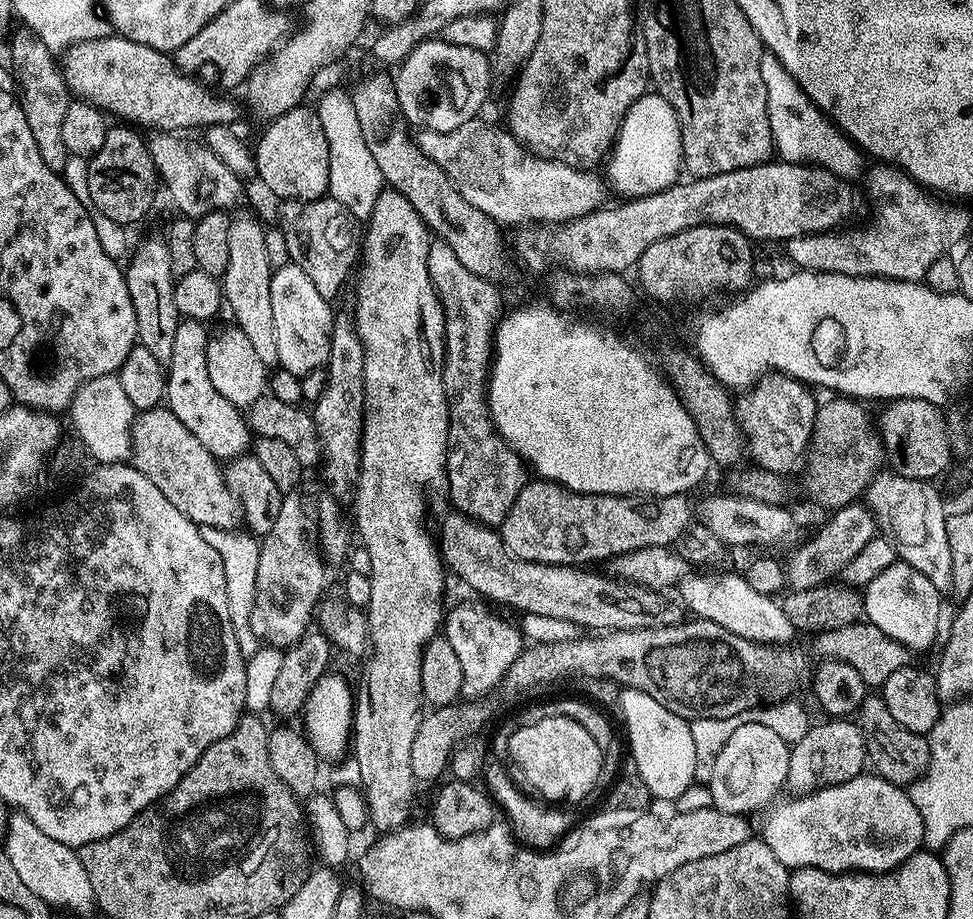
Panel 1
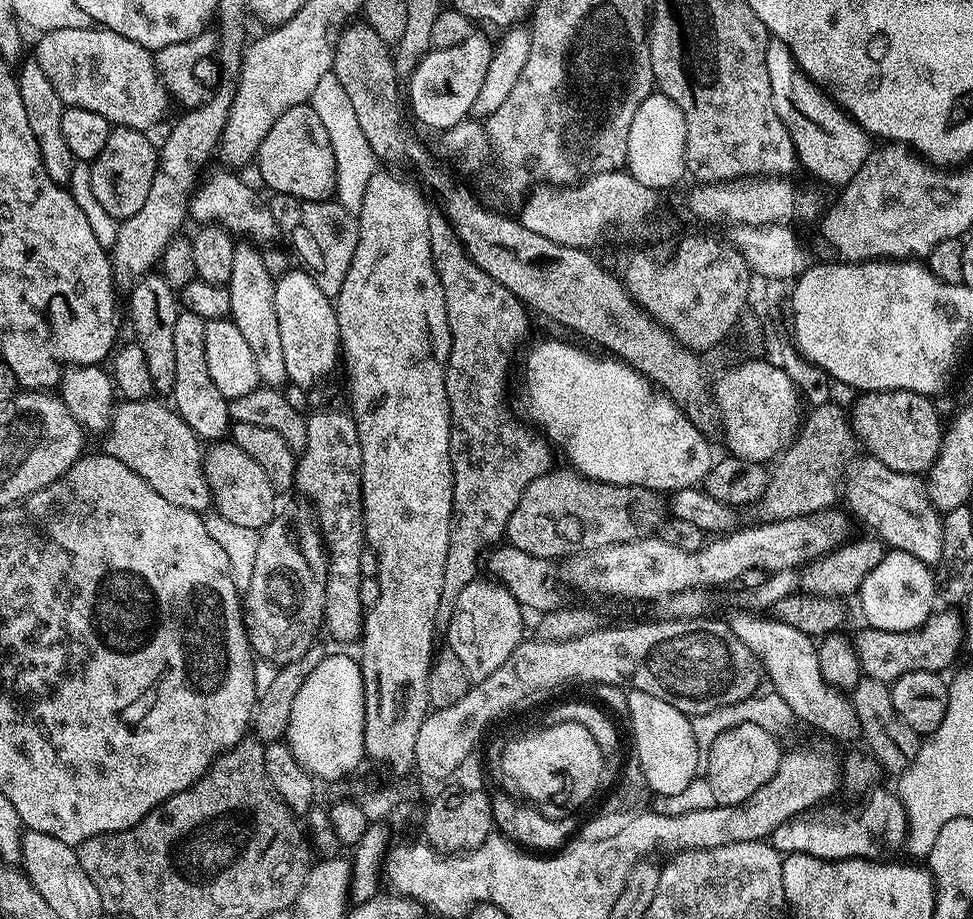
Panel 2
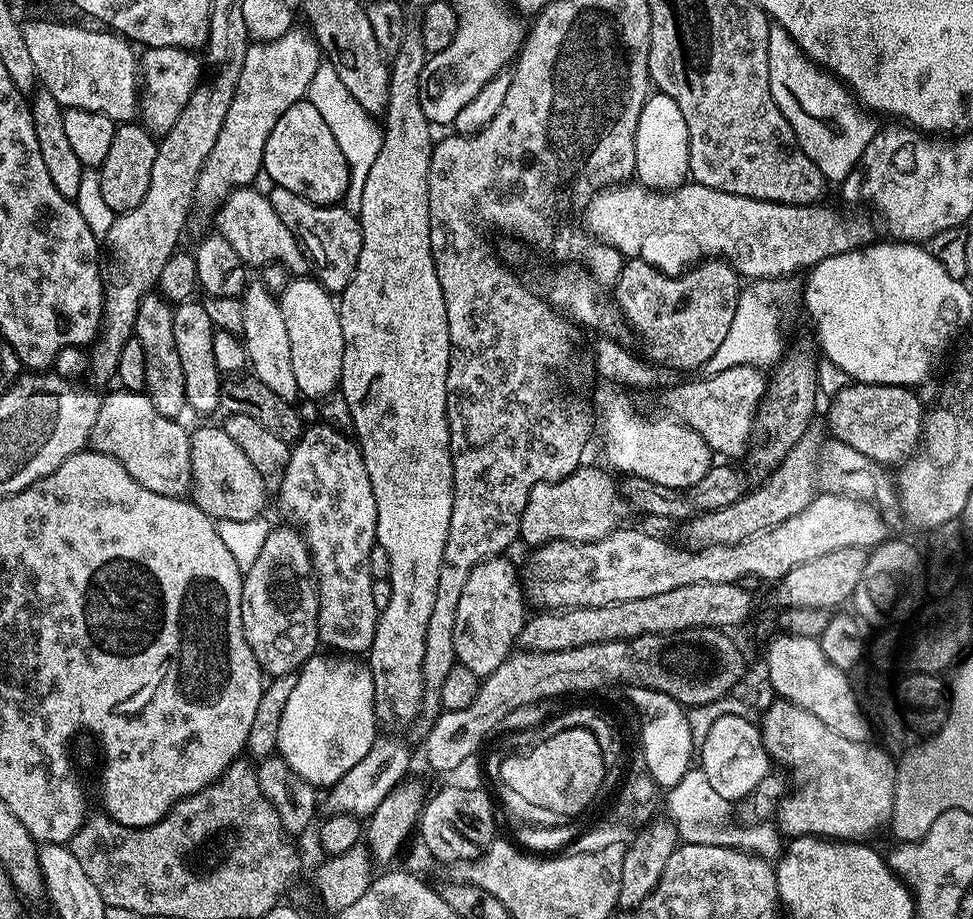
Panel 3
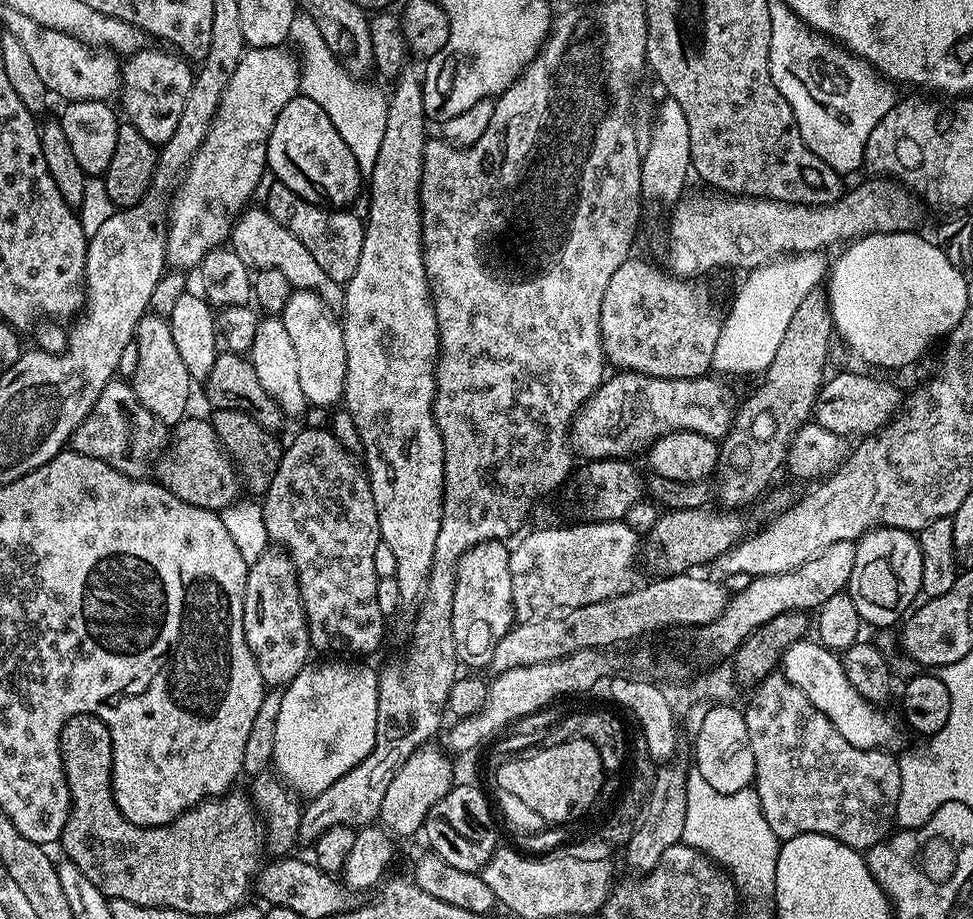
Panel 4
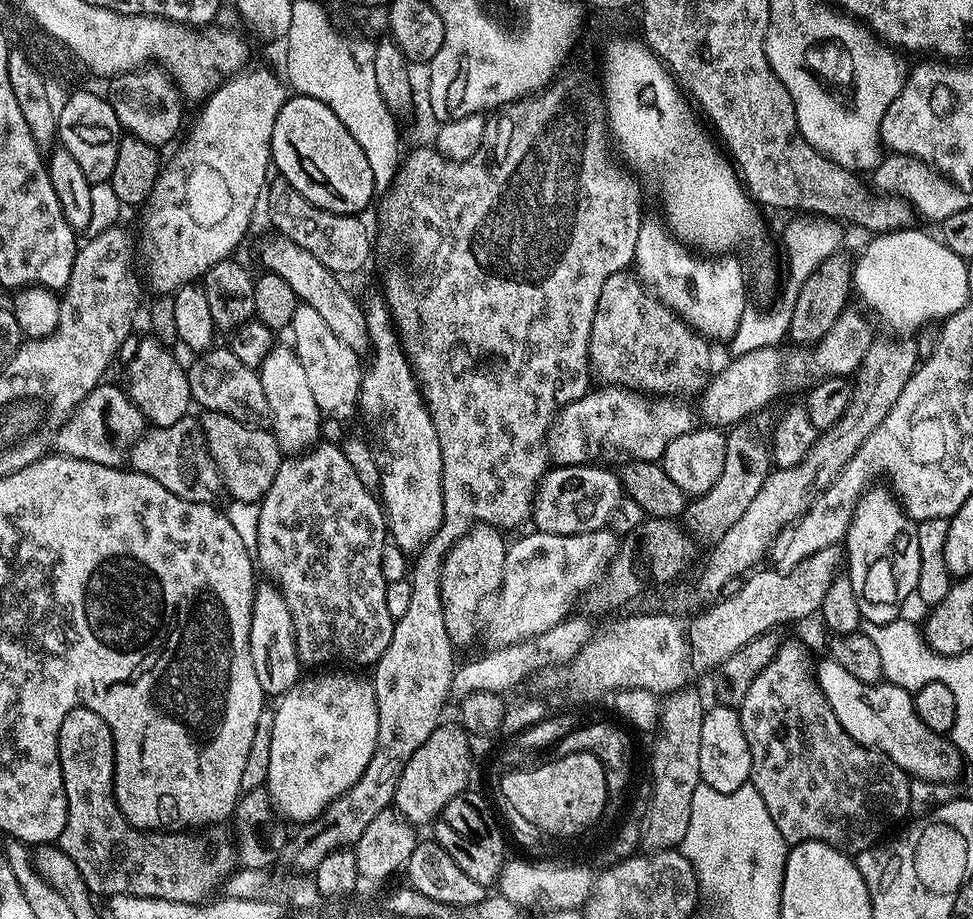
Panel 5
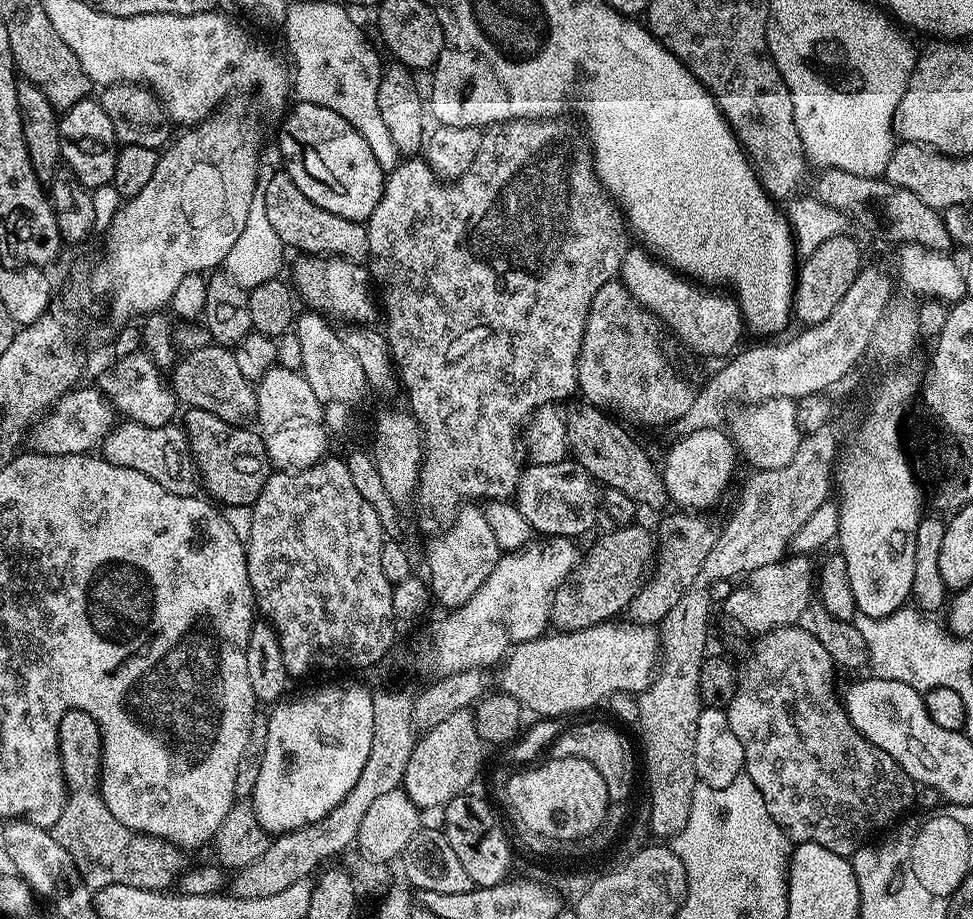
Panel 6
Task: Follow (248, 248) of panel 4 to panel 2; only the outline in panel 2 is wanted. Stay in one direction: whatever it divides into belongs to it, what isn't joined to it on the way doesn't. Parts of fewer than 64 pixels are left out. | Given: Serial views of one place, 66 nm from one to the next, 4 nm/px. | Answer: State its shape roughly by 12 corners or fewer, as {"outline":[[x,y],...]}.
{"outline":[[209,171],[188,201],[196,224],[268,246],[267,203],[235,171]]}

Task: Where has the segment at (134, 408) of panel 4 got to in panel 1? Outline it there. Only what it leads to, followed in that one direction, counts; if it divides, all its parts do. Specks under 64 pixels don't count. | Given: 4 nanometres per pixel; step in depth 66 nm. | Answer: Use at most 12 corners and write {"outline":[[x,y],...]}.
{"outline":[[152,408],[130,460],[195,524],[241,527],[221,461]]}

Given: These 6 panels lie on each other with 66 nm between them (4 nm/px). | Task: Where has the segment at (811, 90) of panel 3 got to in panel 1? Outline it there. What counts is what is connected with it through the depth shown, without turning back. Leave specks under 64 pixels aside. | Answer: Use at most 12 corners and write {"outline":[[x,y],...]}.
{"outline":[[776,56],[760,59],[772,143],[855,181],[860,149]]}

